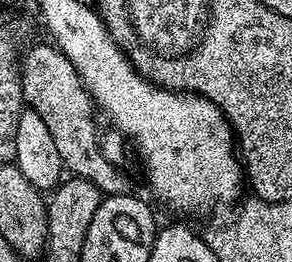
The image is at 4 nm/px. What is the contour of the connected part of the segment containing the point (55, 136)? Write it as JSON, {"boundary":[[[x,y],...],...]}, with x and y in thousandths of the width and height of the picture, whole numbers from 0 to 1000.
{"boundary":[[[182,168],[116,172],[92,202],[79,198],[68,218],[68,305],[75,317],[75,382],[137,454],[151,454],[178,534],[192,542],[192,576],[205,576],[216,649],[257,676],[301,683],[301,698],[325,706],[356,744],[435,733],[432,676],[411,649],[390,645],[390,630],[349,588],[349,553],[336,542],[336,477],[322,466],[329,420],[318,385],[295,359],[281,328],[260,256],[199,191]]]}

